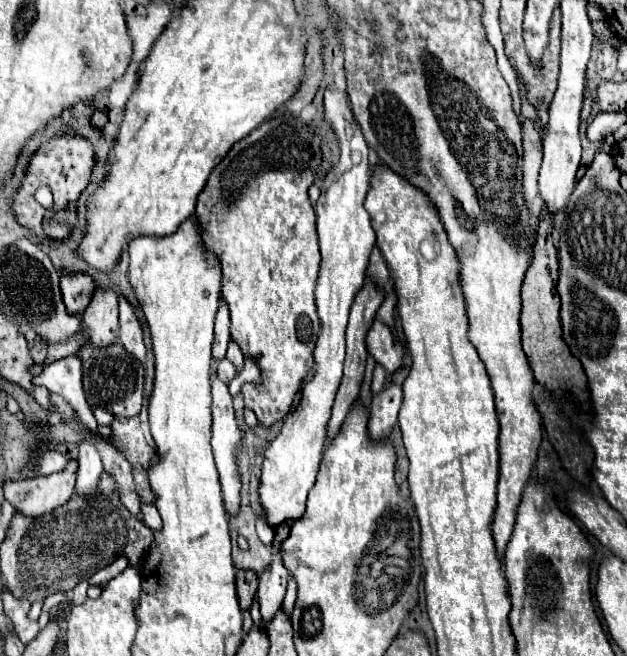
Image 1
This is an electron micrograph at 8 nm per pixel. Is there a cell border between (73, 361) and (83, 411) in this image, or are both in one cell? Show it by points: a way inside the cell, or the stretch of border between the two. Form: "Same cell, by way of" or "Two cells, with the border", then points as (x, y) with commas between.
Same cell, by way of (73, 381)

